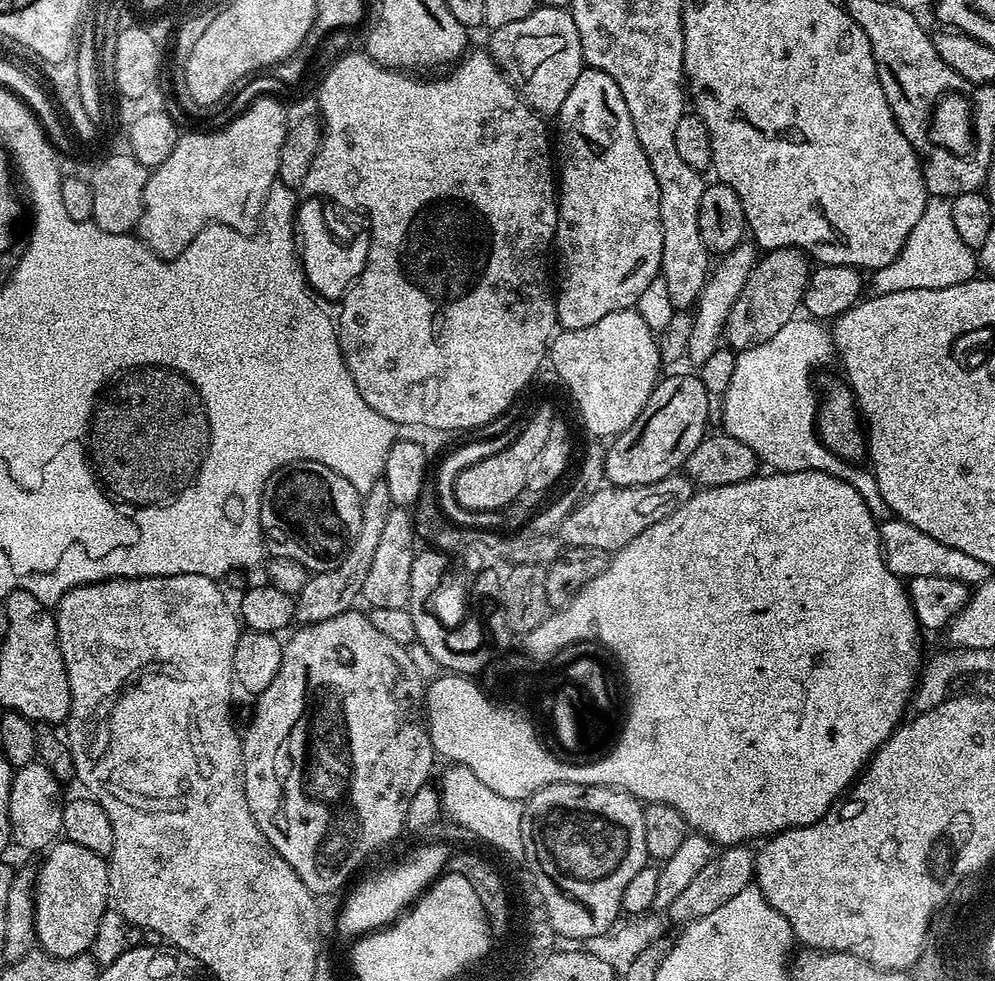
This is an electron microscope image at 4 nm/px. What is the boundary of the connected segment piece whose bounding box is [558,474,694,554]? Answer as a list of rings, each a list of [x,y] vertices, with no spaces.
[[[673,474],[646,486],[601,486],[565,518],[560,524],[558,535],[570,548],[590,546],[594,550],[615,554],[622,546],[634,542],[634,538],[642,534],[642,530],[650,530],[654,522],[662,522],[662,518],[678,510],[678,506],[682,506],[692,497],[693,491],[693,481],[684,474]]]

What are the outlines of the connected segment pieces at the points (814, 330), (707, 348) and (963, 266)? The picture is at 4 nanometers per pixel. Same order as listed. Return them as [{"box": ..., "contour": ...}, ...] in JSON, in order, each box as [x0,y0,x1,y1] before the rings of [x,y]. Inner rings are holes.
[{"box":[722,318,892,522],"contour":[[[794,318],[774,334],[774,338],[762,342],[758,346],[750,346],[736,352],[734,362],[734,375],[730,378],[730,386],[722,397],[724,404],[724,428],[729,436],[738,438],[738,442],[754,450],[757,461],[761,465],[769,464],[769,469],[777,472],[825,472],[834,478],[844,480],[866,502],[870,514],[877,521],[883,522],[892,516],[890,506],[886,506],[886,498],[882,498],[882,490],[878,490],[876,475],[867,467],[856,468],[855,463],[836,456],[820,440],[820,434],[816,430],[816,417],[818,415],[818,392],[812,385],[812,367],[815,364],[824,364],[828,359],[833,359],[832,333],[821,321],[815,318]]]},{"box":[687,242,758,368],"contour":[[[742,242],[732,252],[725,253],[717,270],[709,275],[707,282],[700,292],[693,313],[690,332],[690,346],[688,347],[687,361],[693,363],[693,367],[699,368],[704,365],[707,358],[710,358],[716,348],[721,345],[725,322],[728,321],[730,309],[737,301],[742,287],[746,284],[750,270],[758,259],[758,252],[755,245],[750,242]]]},{"box":[870,195,978,294],"contour":[[[929,195],[926,202],[926,210],[922,210],[922,218],[918,218],[918,226],[914,226],[914,230],[910,230],[910,238],[906,238],[906,246],[902,246],[902,250],[898,254],[898,258],[894,258],[894,262],[890,262],[890,266],[882,266],[875,269],[871,273],[872,284],[870,280],[870,288],[873,293],[879,294],[882,292],[897,292],[898,290],[938,290],[942,286],[958,286],[965,284],[968,280],[973,279],[978,272],[978,256],[977,253],[970,246],[966,246],[966,242],[962,242],[961,236],[958,235],[958,230],[954,226],[954,210],[952,209],[951,199]]]}]

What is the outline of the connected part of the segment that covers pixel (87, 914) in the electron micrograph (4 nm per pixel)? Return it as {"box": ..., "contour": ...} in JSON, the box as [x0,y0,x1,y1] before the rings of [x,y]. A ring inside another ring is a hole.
{"box":[35,838,110,960],"contour":[[[67,838],[47,849],[44,858],[35,883],[36,944],[63,960],[83,956],[91,949],[98,921],[110,906],[107,859]]]}

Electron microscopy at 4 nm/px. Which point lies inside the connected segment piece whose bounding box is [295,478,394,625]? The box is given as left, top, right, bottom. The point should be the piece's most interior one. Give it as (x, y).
(325, 595)

